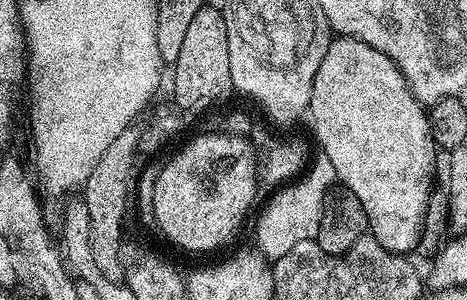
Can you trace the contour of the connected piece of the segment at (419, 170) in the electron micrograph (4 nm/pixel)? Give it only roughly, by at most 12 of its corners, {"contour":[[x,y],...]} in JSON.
{"contour":[[332,37],[309,109],[370,237],[407,256],[435,185],[428,111]]}

